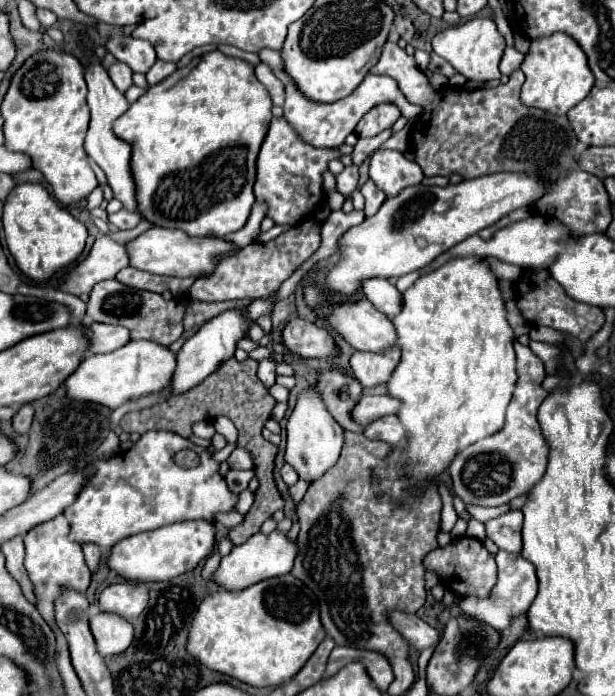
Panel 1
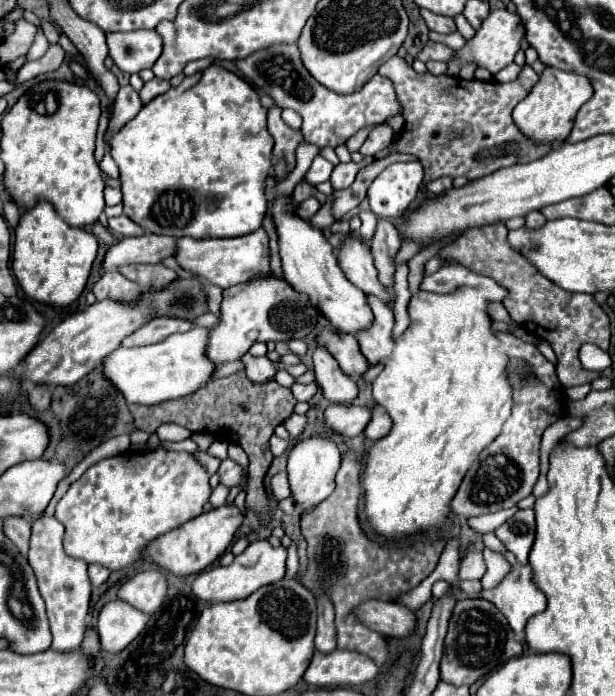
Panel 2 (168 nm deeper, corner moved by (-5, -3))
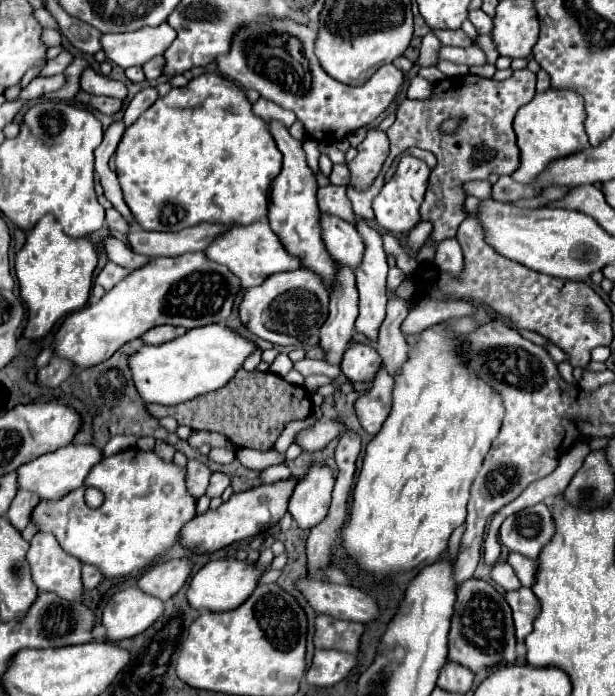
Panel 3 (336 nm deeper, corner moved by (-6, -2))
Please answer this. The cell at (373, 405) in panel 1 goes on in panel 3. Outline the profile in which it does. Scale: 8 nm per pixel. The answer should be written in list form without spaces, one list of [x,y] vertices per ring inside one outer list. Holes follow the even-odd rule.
[[[318,420],[316,424],[298,432],[294,442],[302,448],[302,452],[316,452],[322,450],[330,440],[338,438],[340,432],[342,432],[340,420]]]

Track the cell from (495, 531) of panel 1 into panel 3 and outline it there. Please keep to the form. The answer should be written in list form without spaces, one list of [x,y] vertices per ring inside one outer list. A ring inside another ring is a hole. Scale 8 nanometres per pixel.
[[[546,504],[528,506],[508,516],[500,526],[500,542],[526,558],[536,558],[554,534],[554,518]]]

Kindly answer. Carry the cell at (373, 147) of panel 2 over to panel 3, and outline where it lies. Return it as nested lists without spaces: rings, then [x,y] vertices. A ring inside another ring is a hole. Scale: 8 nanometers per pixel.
[[[370,128],[362,144],[358,144],[358,156],[348,162],[350,186],[354,190],[366,190],[376,180],[382,164],[388,156],[388,138],[382,130]]]

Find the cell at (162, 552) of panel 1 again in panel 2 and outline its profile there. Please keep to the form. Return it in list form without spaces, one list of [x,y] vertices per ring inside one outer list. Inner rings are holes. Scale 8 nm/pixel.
[[[223,505],[219,509],[211,509],[207,513],[201,513],[199,517],[183,523],[181,527],[153,539],[141,553],[141,557],[145,561],[151,561],[155,565],[159,565],[161,569],[173,573],[175,577],[187,577],[193,573],[199,573],[203,569],[207,569],[215,559],[219,559],[219,555],[231,545],[233,535],[237,531],[237,527],[241,525],[243,517],[237,511],[235,505]]]

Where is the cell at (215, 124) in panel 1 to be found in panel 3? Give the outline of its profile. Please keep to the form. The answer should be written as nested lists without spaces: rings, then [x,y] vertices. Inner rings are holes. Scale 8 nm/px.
[[[205,73],[206,78],[210,80],[208,90],[210,90],[210,100],[204,106],[198,108],[168,108],[162,104],[162,98],[158,102],[154,102],[154,106],[148,108],[148,112],[144,112],[130,128],[126,128],[118,150],[116,150],[116,174],[118,174],[118,182],[124,194],[124,202],[128,204],[128,208],[134,214],[134,220],[144,228],[144,230],[152,230],[152,232],[180,232],[184,228],[196,226],[200,222],[210,222],[210,224],[238,224],[238,226],[248,226],[260,218],[266,218],[268,214],[268,186],[272,182],[272,178],[276,178],[276,174],[282,168],[282,154],[274,144],[274,138],[268,132],[268,126],[262,118],[256,118],[252,112],[252,104],[248,102],[246,94],[242,88],[238,88],[234,82],[230,82],[228,78],[215,73]]]

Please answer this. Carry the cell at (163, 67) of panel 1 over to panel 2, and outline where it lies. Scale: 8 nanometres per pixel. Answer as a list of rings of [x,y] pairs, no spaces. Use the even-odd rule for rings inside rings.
[[[155,77],[155,79],[151,79],[151,81],[147,81],[147,83],[145,83],[145,87],[143,87],[143,91],[141,91],[139,95],[141,95],[143,103],[149,103],[153,97],[157,97],[157,95],[165,93],[169,87],[171,87],[171,85],[169,85],[169,81]]]

